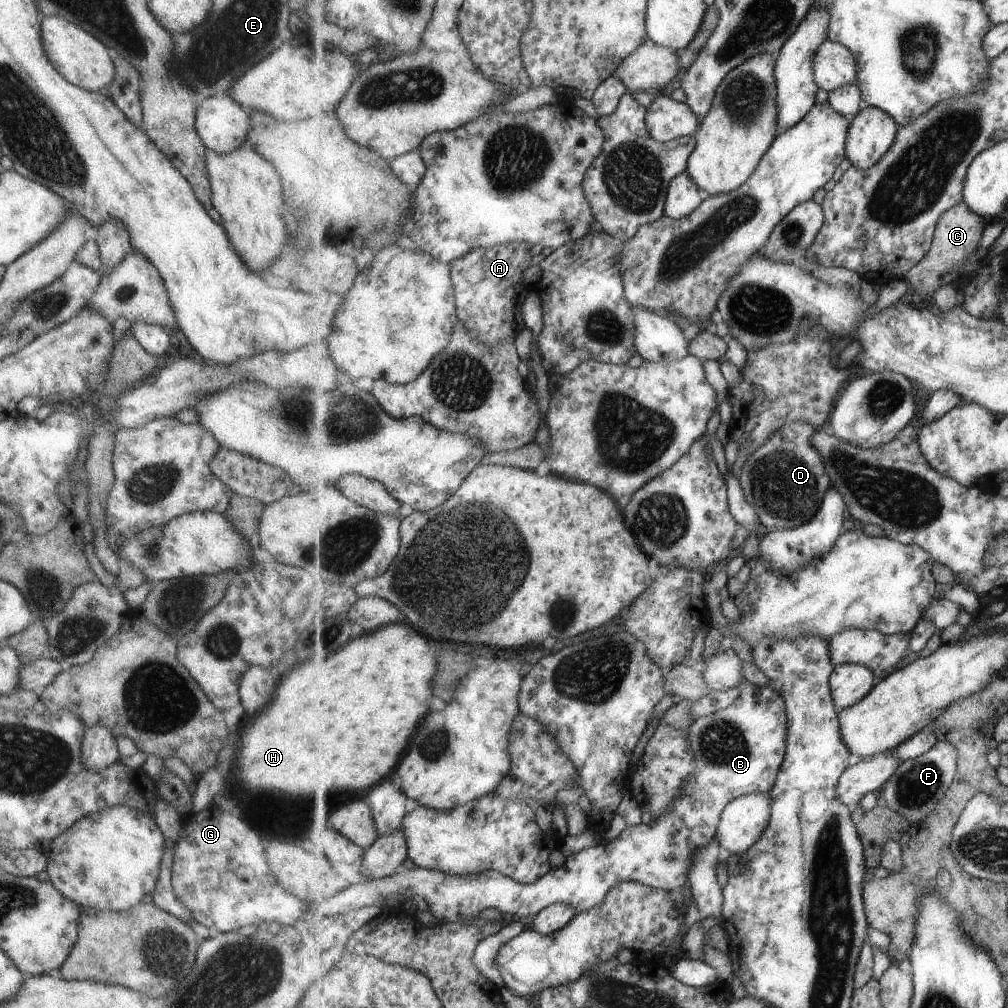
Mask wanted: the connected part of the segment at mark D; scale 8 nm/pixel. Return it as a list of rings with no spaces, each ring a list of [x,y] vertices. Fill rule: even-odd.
[[[795,421],[776,431],[743,466],[739,482],[745,498],[758,514],[763,527],[772,531],[793,529],[809,522],[826,497],[832,478],[821,451],[814,445],[817,429],[808,422]]]

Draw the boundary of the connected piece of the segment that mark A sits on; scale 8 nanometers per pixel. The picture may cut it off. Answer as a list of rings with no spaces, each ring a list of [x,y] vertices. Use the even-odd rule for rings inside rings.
[[[527,241],[510,242],[498,244],[492,247],[479,247],[470,250],[467,254],[456,258],[451,262],[452,279],[456,290],[456,311],[458,320],[476,341],[481,341],[484,345],[492,347],[506,341],[513,341],[523,334],[523,300],[535,286],[531,283],[531,278],[527,278],[527,268],[531,266],[531,246]]]

